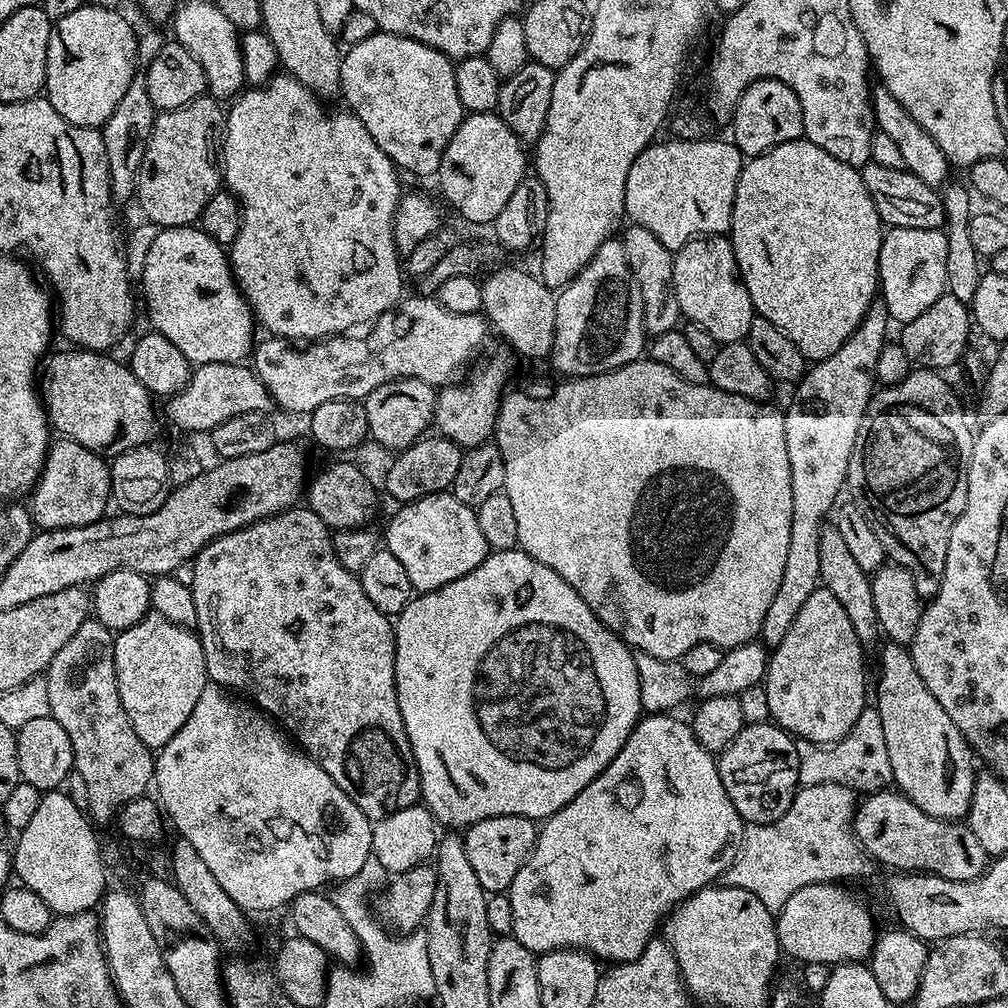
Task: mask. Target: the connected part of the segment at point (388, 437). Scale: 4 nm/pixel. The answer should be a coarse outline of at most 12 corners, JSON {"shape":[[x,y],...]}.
{"shape":[[391,380],[362,401],[369,437],[409,448],[433,427],[437,389]]}

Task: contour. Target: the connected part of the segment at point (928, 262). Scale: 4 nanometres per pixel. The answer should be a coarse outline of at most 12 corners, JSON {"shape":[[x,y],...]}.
{"shape":[[888,228],[879,295],[903,326],[945,295],[947,238]]}

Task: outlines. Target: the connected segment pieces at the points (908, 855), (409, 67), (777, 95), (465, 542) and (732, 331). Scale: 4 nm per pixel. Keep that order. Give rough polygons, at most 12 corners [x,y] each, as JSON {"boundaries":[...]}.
{"boundaries":[[[896,790],[873,792],[852,830],[877,865],[973,880],[990,857],[967,823]],[[377,30],[340,96],[401,173],[435,177],[465,118],[453,61]],[[759,80],[730,113],[744,158],[804,136],[802,106],[780,80]],[[451,491],[400,504],[386,551],[417,593],[490,554]],[[731,239],[675,249],[680,315],[720,344],[747,341],[754,309]]]}

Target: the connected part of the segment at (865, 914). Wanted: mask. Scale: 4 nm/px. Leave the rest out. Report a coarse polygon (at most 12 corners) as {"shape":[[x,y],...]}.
{"shape":[[840,882],[802,886],[775,913],[801,965],[859,964],[872,912]]}

